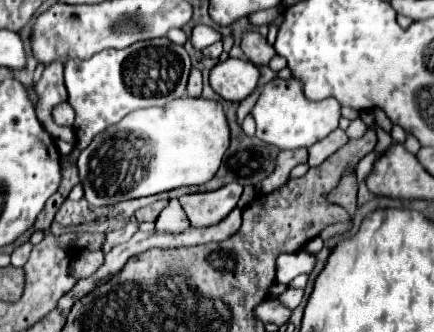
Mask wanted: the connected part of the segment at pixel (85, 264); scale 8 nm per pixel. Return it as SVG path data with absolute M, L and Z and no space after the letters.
M84 251L80 255L76 255L74 263L70 263L70 273L74 275L74 279L86 279L90 275L96 273L96 269L104 263L104 255L102 251Z

